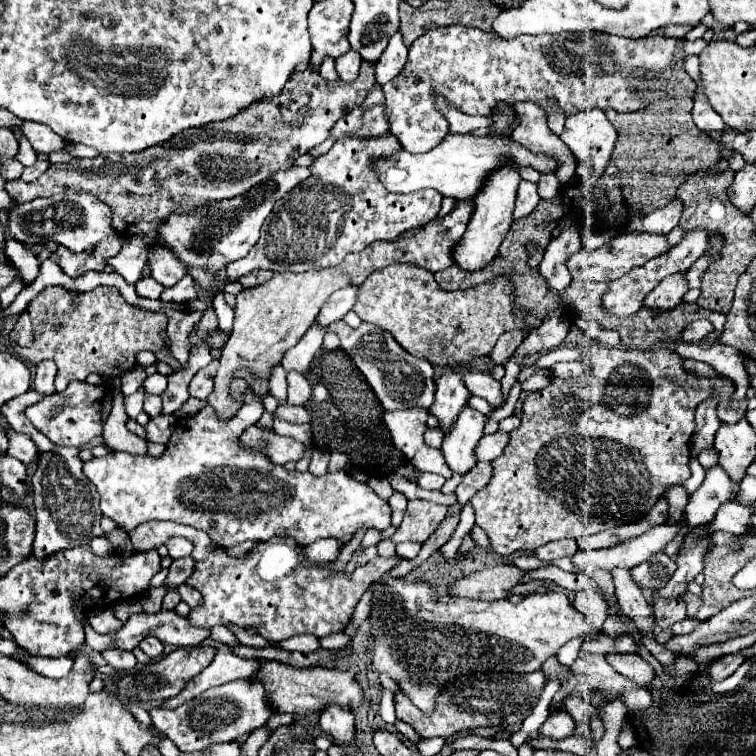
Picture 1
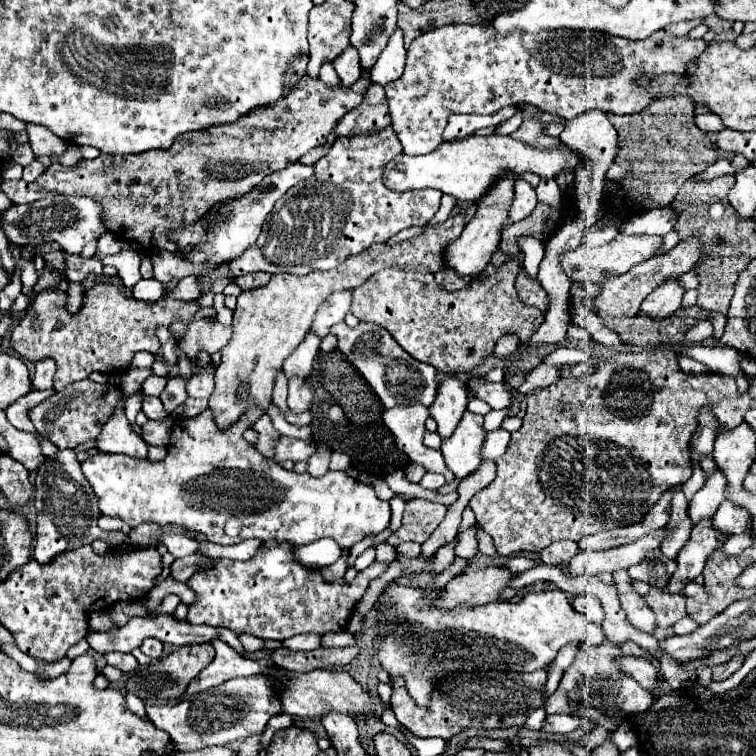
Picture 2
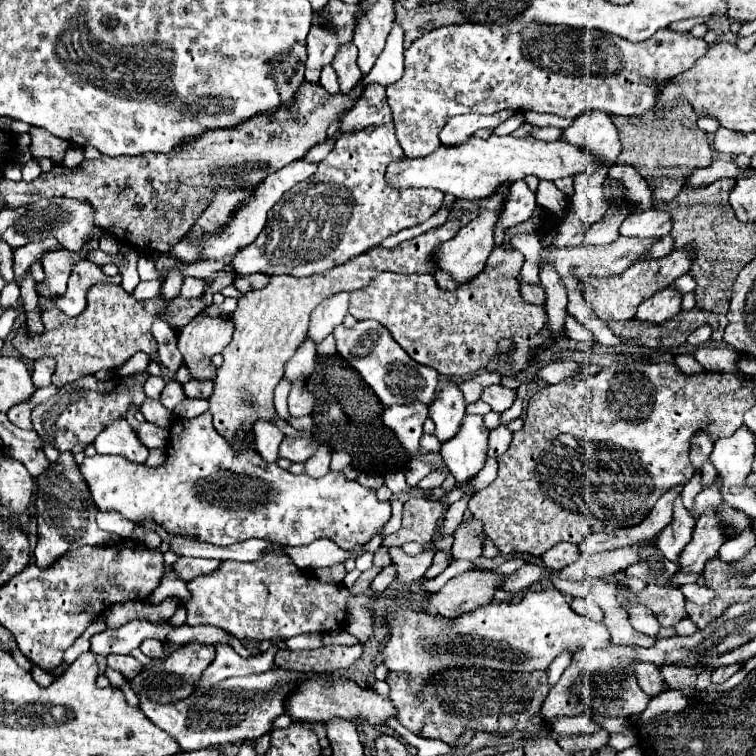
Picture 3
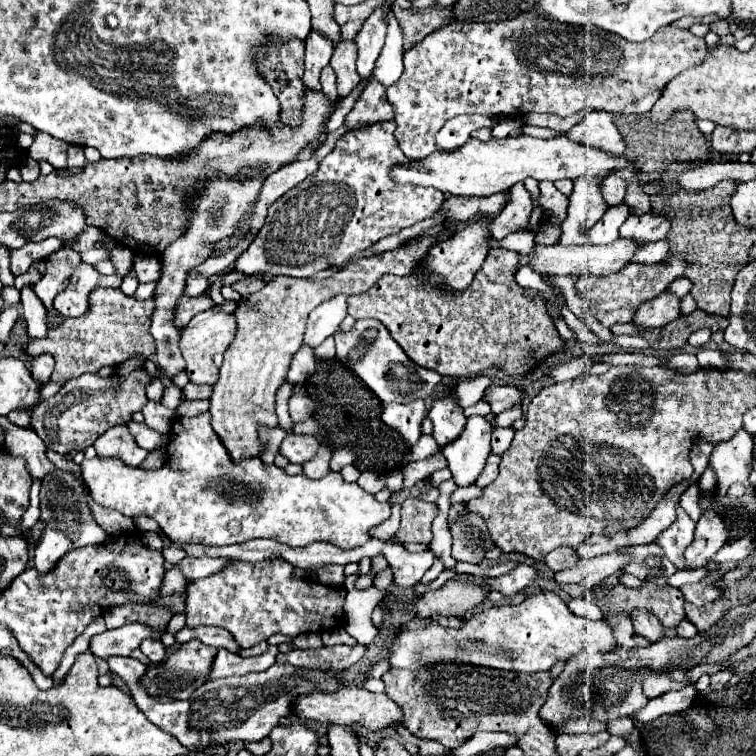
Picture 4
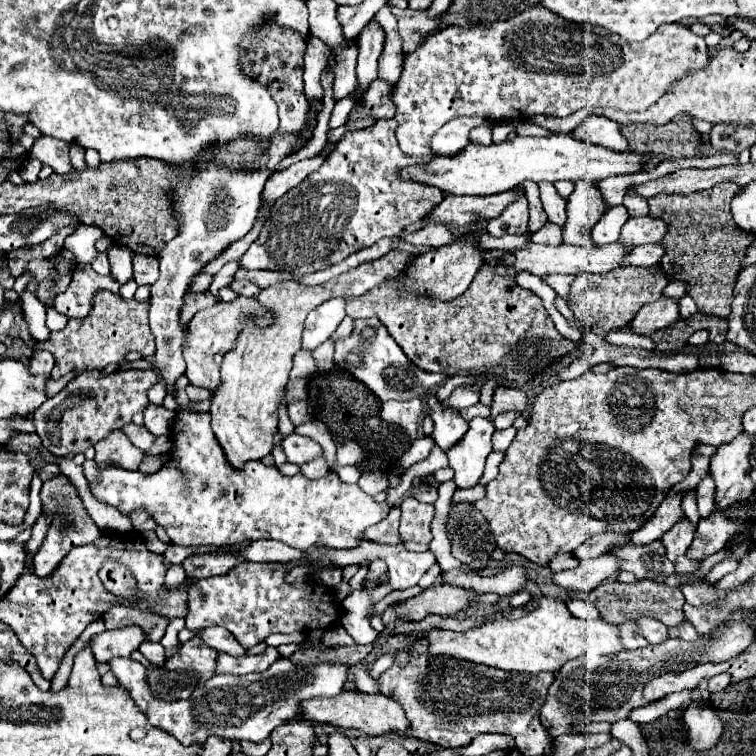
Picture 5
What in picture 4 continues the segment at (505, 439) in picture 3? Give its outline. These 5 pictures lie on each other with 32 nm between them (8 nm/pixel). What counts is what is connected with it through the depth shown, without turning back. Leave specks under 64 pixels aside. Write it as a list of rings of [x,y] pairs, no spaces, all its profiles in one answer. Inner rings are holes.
[[[494,428],[492,432],[492,454],[502,454],[514,438],[514,428]]]

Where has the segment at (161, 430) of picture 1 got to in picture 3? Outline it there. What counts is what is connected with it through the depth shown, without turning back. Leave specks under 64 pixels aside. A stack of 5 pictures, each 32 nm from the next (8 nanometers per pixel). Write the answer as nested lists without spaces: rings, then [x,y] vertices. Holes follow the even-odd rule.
[[[134,410],[128,414],[128,424],[132,426],[132,430],[136,432],[138,440],[142,446],[146,446],[148,450],[150,448],[164,448],[166,442],[168,442],[168,432],[160,432],[160,428],[156,426],[150,426],[150,424],[138,424],[136,418],[134,418]]]

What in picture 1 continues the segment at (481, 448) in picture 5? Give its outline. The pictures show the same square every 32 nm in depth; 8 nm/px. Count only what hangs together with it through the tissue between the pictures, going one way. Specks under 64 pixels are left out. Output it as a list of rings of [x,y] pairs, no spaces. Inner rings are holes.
[[[466,406],[464,412],[460,412],[460,420],[456,420],[456,428],[452,428],[452,434],[444,436],[442,454],[452,472],[464,476],[476,466],[474,450],[484,436],[484,422],[484,414]]]

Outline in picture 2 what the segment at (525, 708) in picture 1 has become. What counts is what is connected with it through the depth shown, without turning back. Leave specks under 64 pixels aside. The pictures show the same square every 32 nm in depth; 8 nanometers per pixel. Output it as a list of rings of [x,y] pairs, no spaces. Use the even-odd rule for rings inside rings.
[[[474,670],[474,672],[454,672],[434,684],[428,706],[418,706],[408,694],[404,680],[390,676],[392,682],[392,708],[402,726],[406,726],[414,736],[420,738],[442,738],[452,740],[466,728],[502,728],[512,726],[522,728],[528,716],[542,704],[546,692],[546,670],[536,670],[532,674],[520,672],[498,672],[498,670]]]

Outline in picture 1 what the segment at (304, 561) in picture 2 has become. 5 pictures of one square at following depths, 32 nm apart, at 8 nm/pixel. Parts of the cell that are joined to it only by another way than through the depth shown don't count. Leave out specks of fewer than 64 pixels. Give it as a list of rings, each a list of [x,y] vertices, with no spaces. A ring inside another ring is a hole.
[[[324,538],[324,540],[316,540],[310,546],[306,546],[304,554],[308,556],[308,562],[312,562],[312,564],[326,564],[326,562],[330,562],[330,560],[334,562],[338,558],[340,548],[338,548],[336,540]]]

